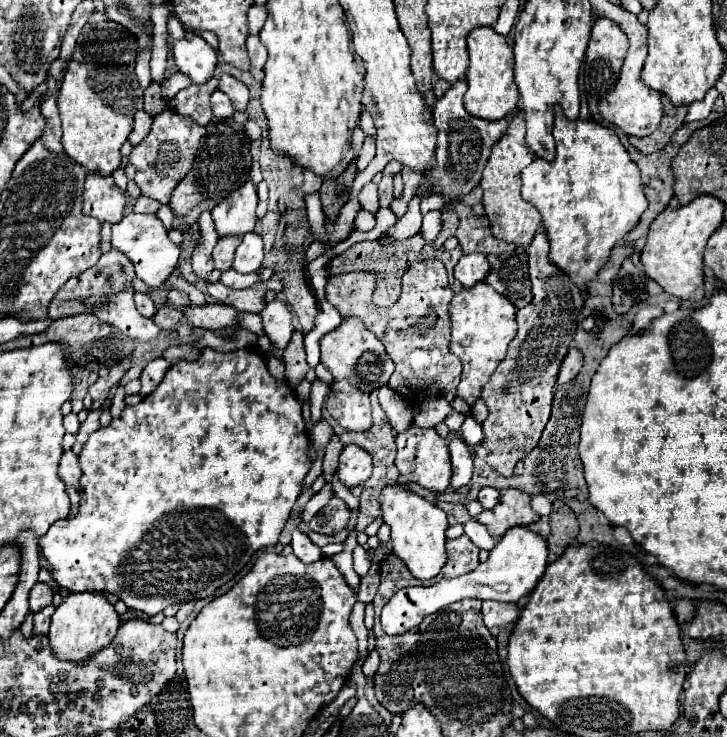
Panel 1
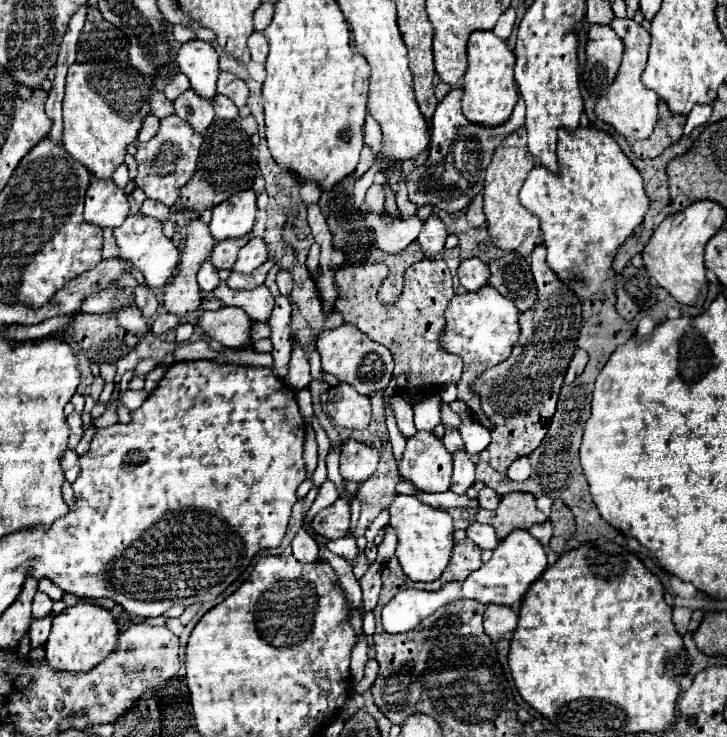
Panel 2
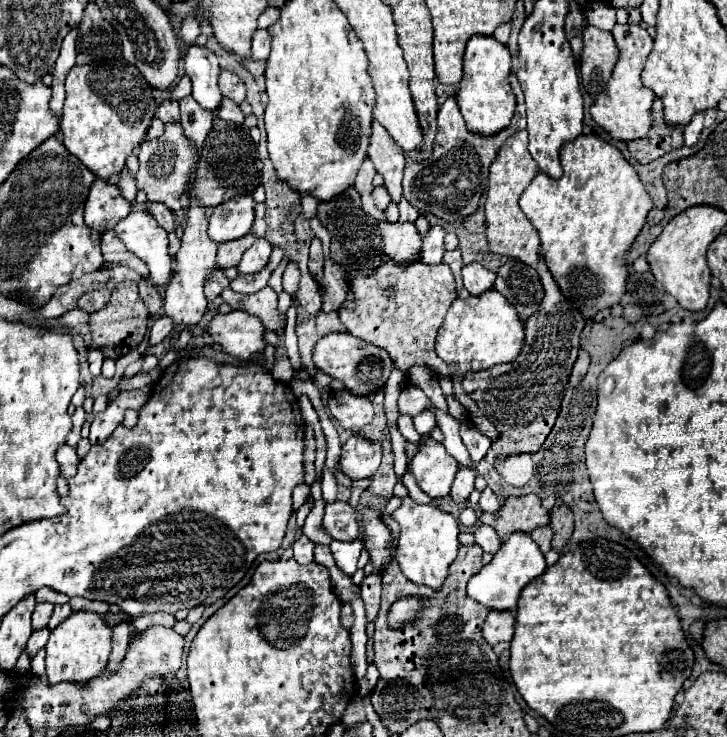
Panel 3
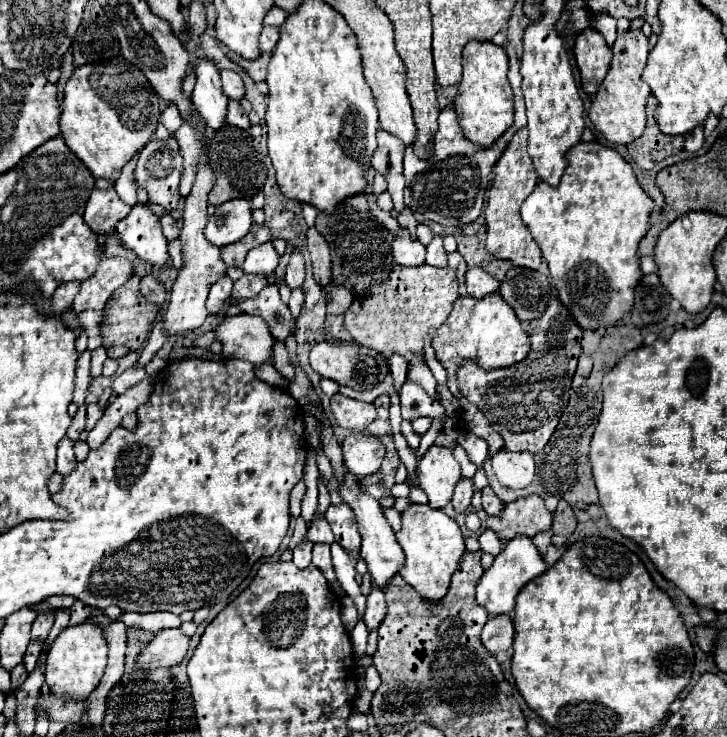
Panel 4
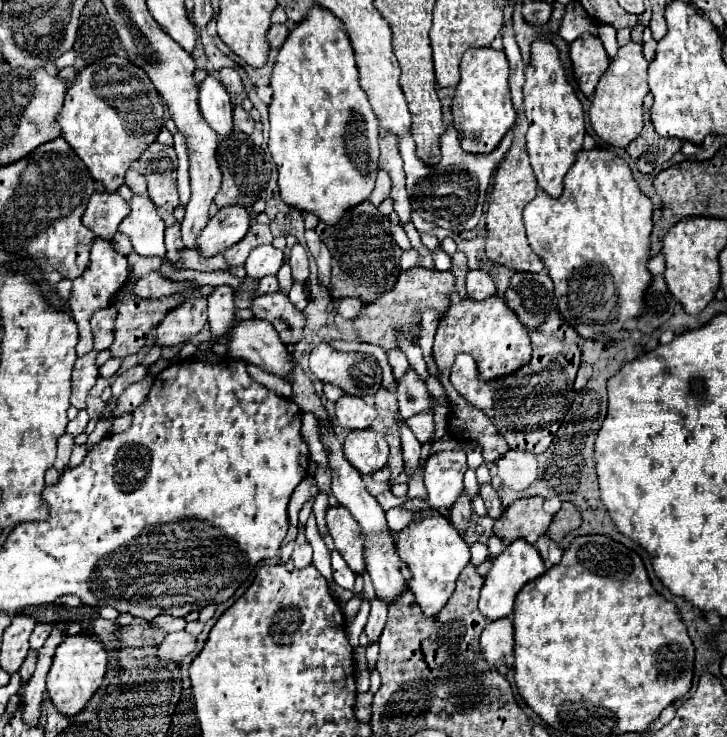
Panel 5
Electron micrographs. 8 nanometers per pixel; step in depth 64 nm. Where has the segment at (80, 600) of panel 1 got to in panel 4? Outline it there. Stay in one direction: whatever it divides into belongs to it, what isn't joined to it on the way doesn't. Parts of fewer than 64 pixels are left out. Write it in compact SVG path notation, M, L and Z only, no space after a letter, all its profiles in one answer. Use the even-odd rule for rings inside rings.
M84 620L82 624L76 626L66 626L48 648L46 684L54 694L72 696L76 700L88 698L104 674L106 656L108 644L100 626L96 626L92 620Z

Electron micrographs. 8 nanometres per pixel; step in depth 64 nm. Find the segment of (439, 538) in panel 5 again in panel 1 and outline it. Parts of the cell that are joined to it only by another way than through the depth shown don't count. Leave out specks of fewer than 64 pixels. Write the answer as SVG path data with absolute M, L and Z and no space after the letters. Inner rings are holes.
M400 482L384 486L378 502L380 502L382 520L392 528L394 554L400 560L404 560L404 564L408 566L412 576L416 576L420 580L434 578L446 562L446 548L444 548L444 542L446 542L444 532L448 528L446 512L442 508L438 508L436 504L430 504L416 492L408 490L408 486L400 484Z

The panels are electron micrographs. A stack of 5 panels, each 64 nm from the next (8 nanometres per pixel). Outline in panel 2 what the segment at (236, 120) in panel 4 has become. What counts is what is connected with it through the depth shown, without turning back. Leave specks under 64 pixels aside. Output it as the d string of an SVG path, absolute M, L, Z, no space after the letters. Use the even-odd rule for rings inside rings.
M216 94L212 104L214 104L216 118L222 118L222 120L236 120L238 118L238 108L234 106L232 100L228 100L228 96Z

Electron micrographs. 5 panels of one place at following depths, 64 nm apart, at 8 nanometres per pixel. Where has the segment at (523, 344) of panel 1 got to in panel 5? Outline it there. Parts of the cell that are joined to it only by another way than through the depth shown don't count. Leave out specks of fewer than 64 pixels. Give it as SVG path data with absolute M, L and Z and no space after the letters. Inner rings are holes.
M554 310L548 320L536 332L530 332L532 338L532 360L508 376L498 376L496 380L480 380L478 368L468 354L460 354L452 366L450 380L454 388L472 400L492 424L498 428L500 436L508 442L510 450L528 450L534 454L544 452L556 430L560 428L574 392L574 378L580 366L580 352L584 338L562 320L560 312Z

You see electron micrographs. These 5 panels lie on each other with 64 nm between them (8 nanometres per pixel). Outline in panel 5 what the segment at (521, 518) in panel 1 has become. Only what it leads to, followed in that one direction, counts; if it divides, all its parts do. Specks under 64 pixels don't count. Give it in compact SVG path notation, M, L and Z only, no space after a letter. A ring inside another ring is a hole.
M520 498L512 502L504 514L494 520L494 534L510 544L516 538L524 538L534 544L540 534L544 534L552 522L552 516L542 508L544 498Z

